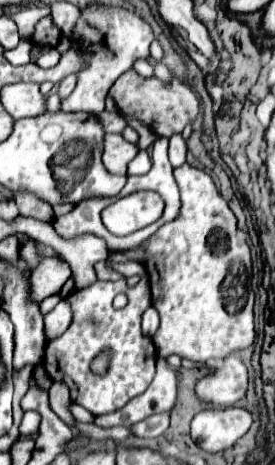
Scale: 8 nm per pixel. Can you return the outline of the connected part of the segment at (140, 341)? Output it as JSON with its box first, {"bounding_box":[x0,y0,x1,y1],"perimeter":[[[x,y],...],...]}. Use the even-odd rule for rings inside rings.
{"bounding_box":[42,279,156,417],"perimeter":[[[126,279],[120,281],[96,281],[84,289],[72,291],[66,301],[72,309],[70,327],[56,339],[46,343],[42,365],[52,381],[66,383],[70,389],[70,399],[84,409],[88,409],[94,417],[112,413],[122,409],[130,399],[144,393],[156,372],[156,349],[152,339],[142,333],[140,317],[152,305],[150,301],[150,283],[148,279],[140,279],[136,287],[128,287]],[[118,293],[128,295],[128,307],[114,309],[112,301]],[[102,347],[114,349],[112,367],[104,377],[96,377],[90,373],[90,361],[102,351]]]}

